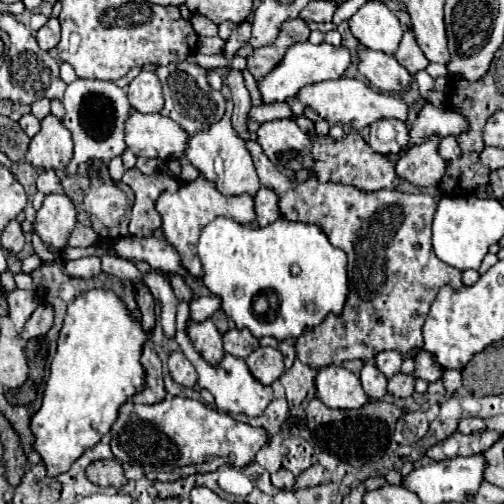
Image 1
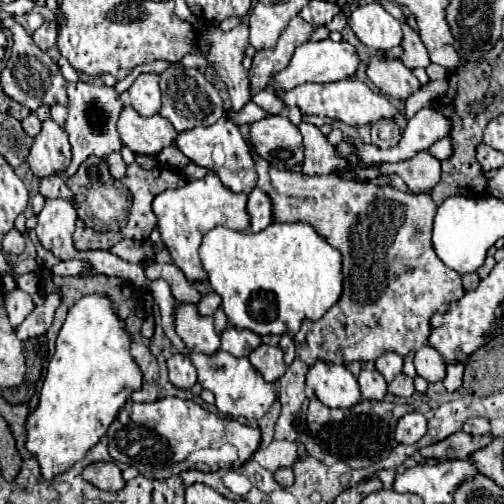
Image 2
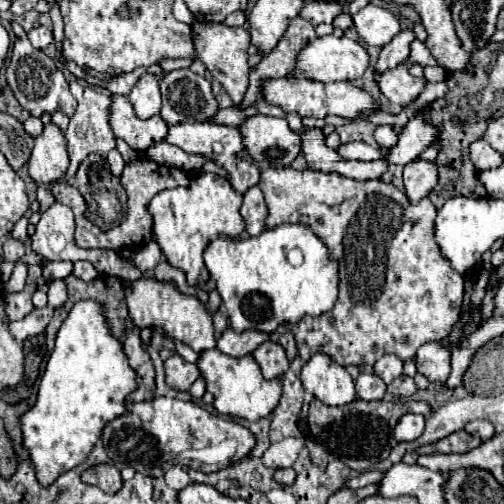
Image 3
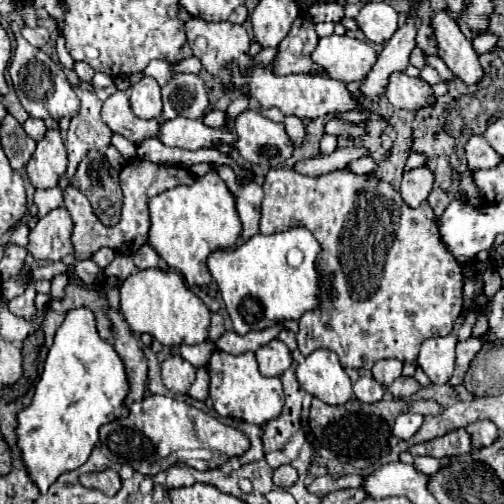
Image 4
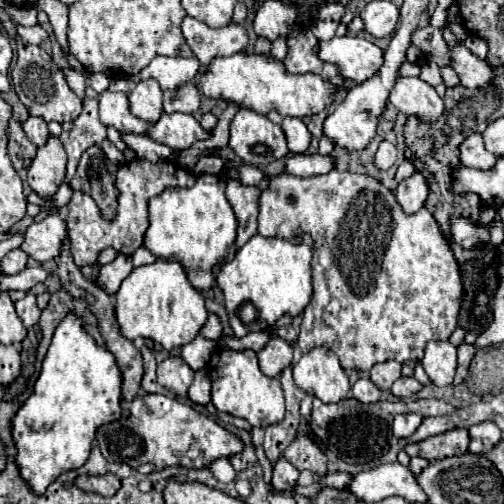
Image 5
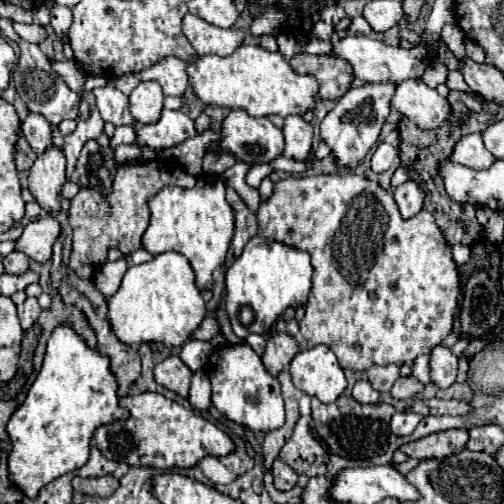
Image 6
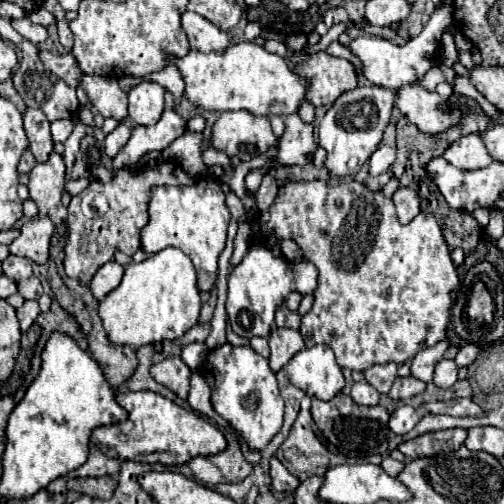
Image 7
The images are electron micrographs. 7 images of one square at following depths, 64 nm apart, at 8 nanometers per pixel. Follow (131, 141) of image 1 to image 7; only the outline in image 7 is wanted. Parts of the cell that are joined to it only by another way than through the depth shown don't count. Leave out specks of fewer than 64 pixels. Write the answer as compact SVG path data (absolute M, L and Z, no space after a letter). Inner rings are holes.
M84 74L80 86L86 90L92 106L96 106L104 118L114 118L118 122L128 118L128 98L120 90L116 78Z

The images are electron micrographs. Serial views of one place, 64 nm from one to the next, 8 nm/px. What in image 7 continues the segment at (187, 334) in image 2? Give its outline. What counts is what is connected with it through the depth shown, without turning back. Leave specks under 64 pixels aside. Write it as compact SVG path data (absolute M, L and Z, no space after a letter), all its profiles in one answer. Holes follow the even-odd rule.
M166 248L124 270L122 284L100 300L100 318L114 344L140 348L152 342L178 340L198 324L200 308L202 300L198 296L192 260L178 248Z

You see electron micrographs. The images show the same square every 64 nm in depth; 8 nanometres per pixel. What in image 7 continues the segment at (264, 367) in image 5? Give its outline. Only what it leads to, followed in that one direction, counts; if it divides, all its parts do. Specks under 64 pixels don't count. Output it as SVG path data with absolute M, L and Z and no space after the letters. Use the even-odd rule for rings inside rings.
M276 328L270 334L268 344L270 344L268 362L270 362L272 372L278 372L280 368L284 368L288 364L288 360L304 348L304 340L302 340L300 332L290 330L290 328Z

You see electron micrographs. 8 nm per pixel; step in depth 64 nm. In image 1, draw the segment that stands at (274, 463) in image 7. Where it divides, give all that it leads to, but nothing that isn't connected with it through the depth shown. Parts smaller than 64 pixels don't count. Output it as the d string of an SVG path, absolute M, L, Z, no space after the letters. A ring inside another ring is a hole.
M280 468L280 470L274 472L270 478L272 478L272 484L274 484L276 488L280 488L280 490L290 490L290 488L294 486L294 482L296 482L294 474L288 472L286 468Z

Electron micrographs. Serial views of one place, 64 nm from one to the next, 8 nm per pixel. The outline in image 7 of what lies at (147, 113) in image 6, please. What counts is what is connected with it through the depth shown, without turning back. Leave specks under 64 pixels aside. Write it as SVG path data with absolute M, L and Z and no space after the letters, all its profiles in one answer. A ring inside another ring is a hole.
M142 82L128 92L128 116L142 126L152 126L164 110L164 88L156 82Z

